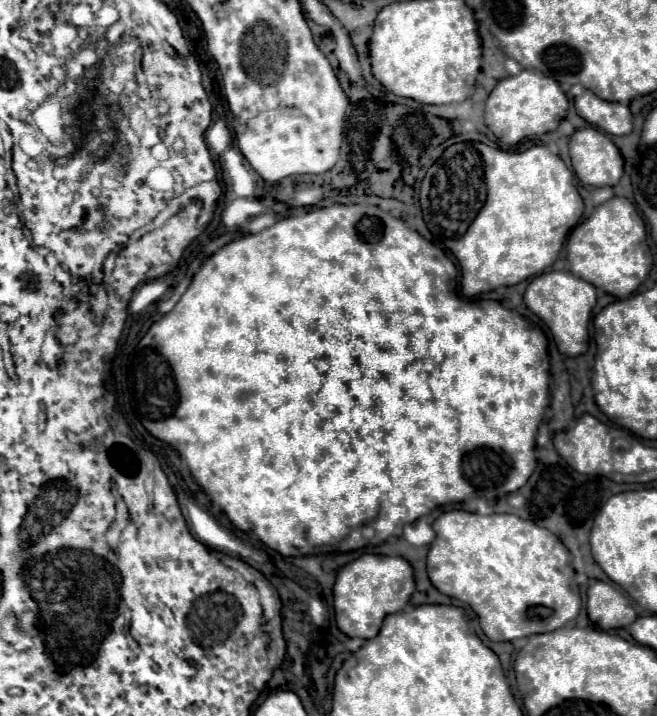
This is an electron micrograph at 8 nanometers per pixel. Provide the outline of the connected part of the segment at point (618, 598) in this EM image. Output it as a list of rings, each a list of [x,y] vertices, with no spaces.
[[[604,581],[590,585],[586,607],[590,621],[604,631],[628,627],[636,619],[636,611],[632,609],[630,599]]]

